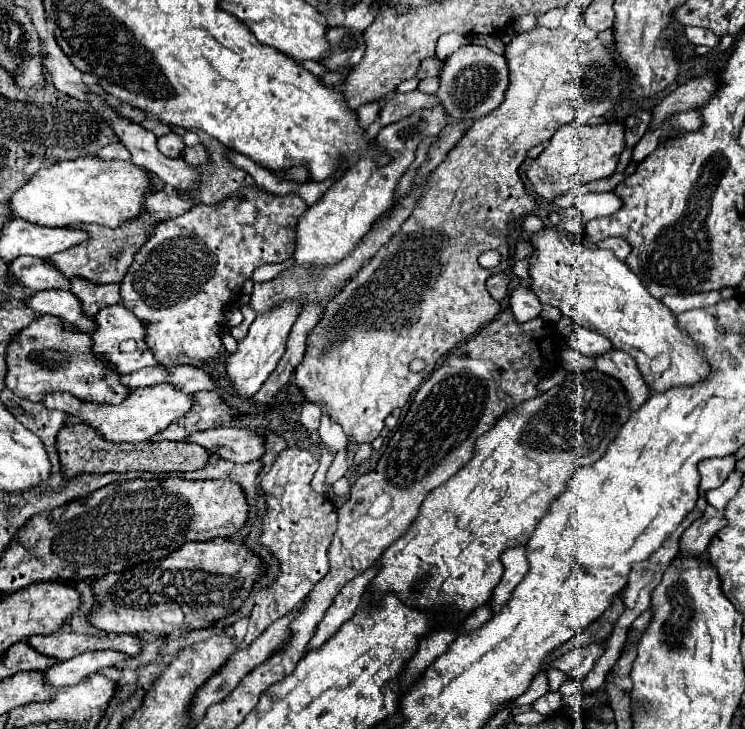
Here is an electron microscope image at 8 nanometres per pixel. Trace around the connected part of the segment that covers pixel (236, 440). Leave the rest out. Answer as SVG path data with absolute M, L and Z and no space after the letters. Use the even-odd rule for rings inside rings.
M217 427L213 431L191 435L187 441L193 441L233 463L249 463L265 455L265 435L243 427Z

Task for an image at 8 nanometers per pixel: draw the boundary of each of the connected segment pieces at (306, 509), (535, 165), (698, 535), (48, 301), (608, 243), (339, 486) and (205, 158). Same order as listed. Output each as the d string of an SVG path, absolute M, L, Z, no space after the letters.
M289 447L277 457L271 471L261 479L261 489L267 495L269 507L263 519L263 535L259 541L281 561L281 575L271 587L261 589L255 595L255 607L251 611L249 629L245 635L247 645L257 639L273 621L299 607L309 591L329 571L327 551L337 529L337 507L333 501L329 501L325 495L319 495L311 487L311 479L317 467L319 461L311 451Z
M571 123L561 127L549 141L547 149L531 163L527 177L533 183L537 195L555 199L577 185L597 181L615 173L619 155L625 149L625 125L603 123L603 125L579 125Z
M707 505L705 513L701 519L697 519L681 537L679 541L679 553L683 557L697 557L703 555L709 541L717 535L717 531L721 531L721 527L725 527L725 519L723 513L713 511L713 507Z
M63 289L37 291L37 293L33 293L29 305L35 313L41 313L41 315L47 313L47 315L61 317L67 329L85 331L89 335L93 331L97 331L95 319L85 315L85 311L81 307L81 301L71 291L63 291Z
M609 237L605 239L605 241L601 241L597 247L599 247L599 249L611 249L614 255L623 261L631 252L631 246L625 239L621 239L621 237Z
M347 477L339 479L339 481L333 485L333 491L335 491L335 505L341 507L341 505L349 499L349 481L347 481Z
M195 145L195 147L187 147L185 151L185 161L187 163L193 163L193 165L207 165L211 163L211 155L209 151L205 149L205 145Z

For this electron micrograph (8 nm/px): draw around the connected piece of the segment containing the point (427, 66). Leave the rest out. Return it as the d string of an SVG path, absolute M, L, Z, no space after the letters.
M437 57L427 59L425 63L421 63L421 71L417 73L417 79L425 79L425 77L437 77L437 75L439 75L439 71L441 71L441 65L443 65L443 61L439 61Z

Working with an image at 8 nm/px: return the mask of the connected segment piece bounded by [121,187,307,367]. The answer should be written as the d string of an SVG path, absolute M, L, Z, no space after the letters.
M239 189L233 197L219 205L197 205L185 215L159 223L151 239L135 255L133 265L121 281L121 303L129 307L139 319L149 323L147 343L163 367L173 365L199 365L215 357L223 343L221 331L227 307L237 303L241 289L259 265L281 263L293 251L293 223L305 211L305 201L297 195L273 195L265 189Z

